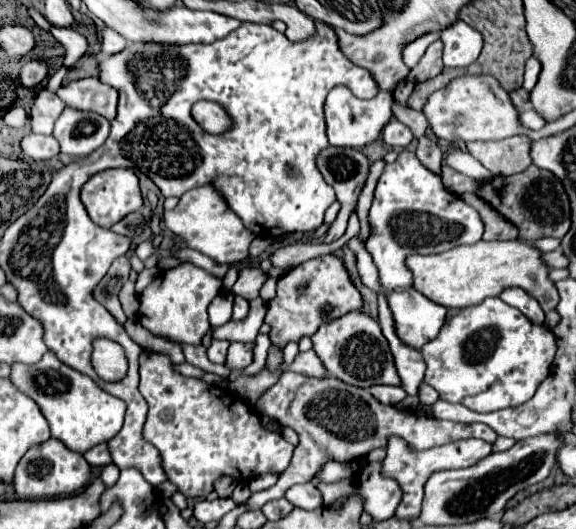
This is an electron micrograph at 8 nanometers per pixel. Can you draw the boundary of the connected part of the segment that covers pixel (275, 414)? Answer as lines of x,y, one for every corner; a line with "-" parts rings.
283,372
281,380
269,388
269,416
279,424
291,426
299,434
291,464
279,476
277,484
269,488
269,500
283,498
293,484
309,482
329,458
347,462
369,454
375,448
387,446
391,434
401,436
415,450
443,446
465,438
479,438
489,444
497,440
497,434
485,424
455,424
449,420
425,418
415,412
401,412
395,406
381,406
367,390
349,386
339,378
315,380
295,372

